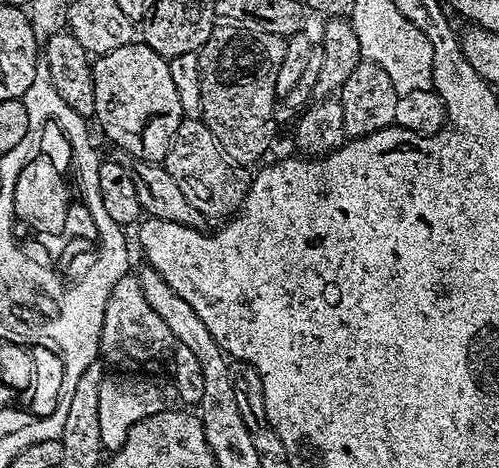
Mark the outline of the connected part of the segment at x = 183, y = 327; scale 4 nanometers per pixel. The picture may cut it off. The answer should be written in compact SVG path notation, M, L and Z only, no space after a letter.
M148 266L142 268L142 272L139 272L137 277L148 304L167 322L174 339L189 348L187 350L201 364L201 372L204 375L204 394L199 405L199 419L204 426L208 444L229 444L229 440L233 438L241 440L241 444L245 444L245 440L252 440L254 435L246 426L240 412L235 378L234 375L231 376L230 361L224 349L218 346L217 339L207 326L203 325L203 320L199 318L195 310L191 309L189 302L184 302L183 298L175 294L155 269Z

